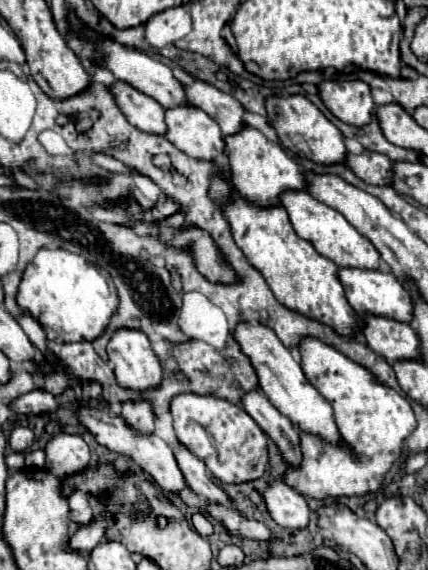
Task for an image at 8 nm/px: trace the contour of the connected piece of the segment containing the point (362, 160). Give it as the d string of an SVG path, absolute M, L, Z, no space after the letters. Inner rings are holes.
M363 150L361 154L347 154L345 156L345 166L355 172L363 182L367 184L377 184L377 186L387 186L391 184L391 160L379 152Z

